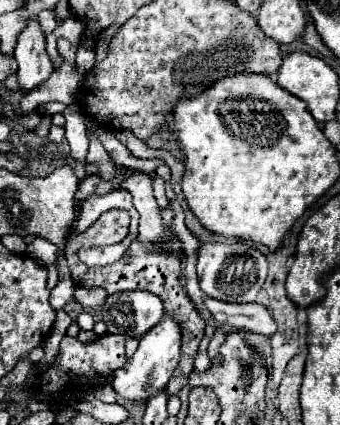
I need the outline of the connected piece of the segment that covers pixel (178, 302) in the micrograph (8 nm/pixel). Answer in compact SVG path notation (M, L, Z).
M174 237L174 247L178 247L178 251L172 251L172 255L168 255L166 251L154 251L154 247L146 247L146 243L138 243L138 239L134 239L134 243L128 247L126 255L122 259L118 259L118 263L112 263L110 267L86 267L82 263L78 263L76 259L76 249L66 251L66 259L72 271L72 279L76 285L80 287L102 287L108 295L118 293L118 291L134 291L134 289L142 289L142 291L150 291L154 295L158 295L164 303L166 315L174 317L174 321L180 325L182 331L182 357L180 363L166 387L168 395L178 395L180 389L186 385L188 375L194 369L194 355L198 353L198 345L200 339L204 337L204 319L200 317L198 309L194 307L194 303L190 301L182 279L178 279L178 275L182 275L182 267L180 267L180 253L182 253L182 243L178 241L178 237Z

